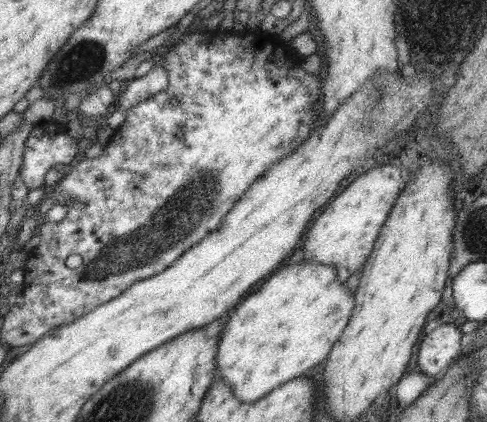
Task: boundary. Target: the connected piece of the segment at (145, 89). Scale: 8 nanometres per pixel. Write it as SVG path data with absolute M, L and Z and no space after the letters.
M159 65L151 66L147 74L131 79L124 91L118 94L119 110L126 111L151 94L166 90L167 85L167 71Z

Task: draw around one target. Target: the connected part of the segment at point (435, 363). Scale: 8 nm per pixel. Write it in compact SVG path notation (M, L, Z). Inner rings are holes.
M452 322L444 323L426 333L417 350L417 366L427 376L442 375L462 352L459 347L461 329Z

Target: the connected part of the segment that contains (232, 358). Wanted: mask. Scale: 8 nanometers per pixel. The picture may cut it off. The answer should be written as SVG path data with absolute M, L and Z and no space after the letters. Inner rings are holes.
M300 261L293 266L285 266L279 272L271 274L263 286L249 294L243 301L240 301L230 314L229 319L223 325L221 340L217 343L216 376L218 380L227 382L231 394L239 402L255 402L269 394L273 388L277 388L284 382L297 376L302 376L307 368L320 365L327 358L329 348L341 335L351 309L354 307L354 292L343 286L337 278L335 268L329 264L311 263Z

